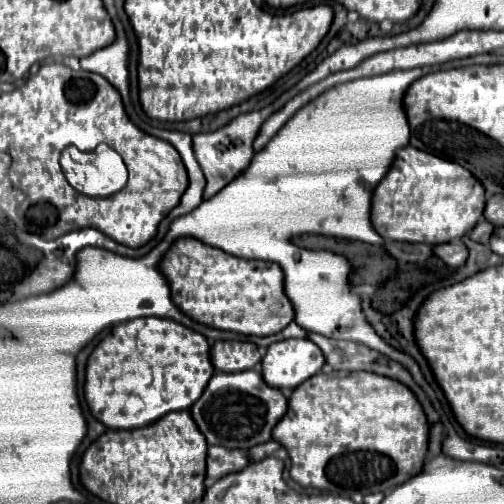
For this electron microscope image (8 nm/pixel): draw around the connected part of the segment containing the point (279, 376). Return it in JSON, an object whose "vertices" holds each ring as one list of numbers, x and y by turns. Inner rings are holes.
{"vertices":[[308,338,280,340,262,358,262,378,272,388,296,388,324,364,322,350]]}

